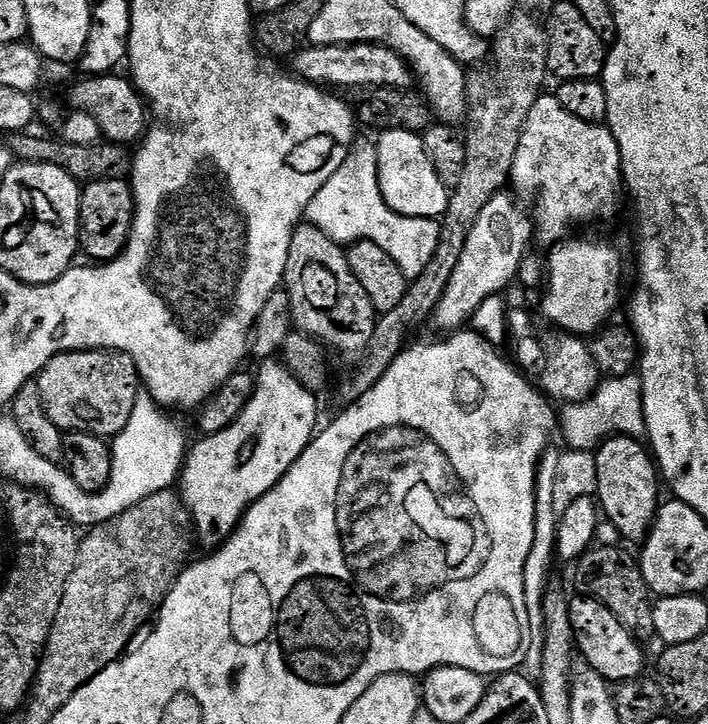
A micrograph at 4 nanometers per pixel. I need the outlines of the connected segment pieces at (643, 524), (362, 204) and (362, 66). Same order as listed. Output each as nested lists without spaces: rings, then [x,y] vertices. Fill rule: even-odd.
[[[609,436],[595,449],[594,455],[598,470],[595,499],[603,519],[616,528],[621,541],[647,540],[648,531],[662,503],[662,480],[651,451],[639,439],[631,436]]]
[[[357,139],[348,152],[346,162],[338,166],[326,186],[310,202],[306,213],[309,225],[316,227],[334,243],[347,246],[357,240],[374,242],[402,270],[402,274],[415,278],[430,266],[440,241],[440,225],[436,220],[423,220],[417,216],[400,216],[382,198],[378,182],[378,154],[376,145],[370,139]]]
[[[322,44],[319,46],[304,46],[295,53],[294,61],[295,60],[296,68],[294,68],[294,72],[301,80],[307,80],[309,84],[315,84],[317,86],[327,86],[332,90],[340,90],[336,88],[353,88],[353,90],[359,90],[361,88],[403,88],[408,90],[411,89],[414,84],[414,73],[412,69],[409,68],[408,63],[404,61],[403,58],[394,50],[383,48],[380,44]]]

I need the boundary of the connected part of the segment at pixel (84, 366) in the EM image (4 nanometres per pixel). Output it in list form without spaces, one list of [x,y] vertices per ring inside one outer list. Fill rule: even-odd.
[[[99,348],[93,352],[59,352],[38,377],[40,397],[54,426],[67,434],[85,432],[115,438],[130,420],[135,399],[142,391],[140,371],[125,352]]]

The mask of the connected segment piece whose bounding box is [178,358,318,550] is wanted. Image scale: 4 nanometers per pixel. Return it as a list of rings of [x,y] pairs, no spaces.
[[[265,359],[259,365],[256,389],[238,418],[226,430],[193,443],[183,463],[178,492],[195,535],[200,535],[208,550],[221,547],[236,531],[245,512],[275,488],[307,450],[317,431],[317,397],[299,375],[292,376],[291,370],[278,361]]]

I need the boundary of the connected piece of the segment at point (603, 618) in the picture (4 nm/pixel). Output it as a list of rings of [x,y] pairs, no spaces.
[[[583,594],[577,596],[577,600],[573,599],[570,603],[570,622],[574,644],[579,655],[584,656],[596,673],[609,682],[637,679],[644,668],[641,641],[637,640],[629,629],[624,628],[622,622],[614,618],[614,614],[610,614],[606,606],[602,606],[591,596]]]

